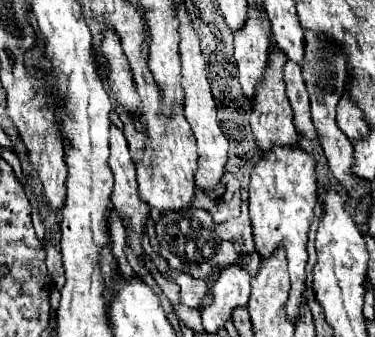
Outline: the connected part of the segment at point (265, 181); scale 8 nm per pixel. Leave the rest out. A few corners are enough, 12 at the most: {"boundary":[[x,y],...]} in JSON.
{"boundary":[[272,149],[250,171],[256,251],[286,247],[288,319],[306,289],[316,159]]}

